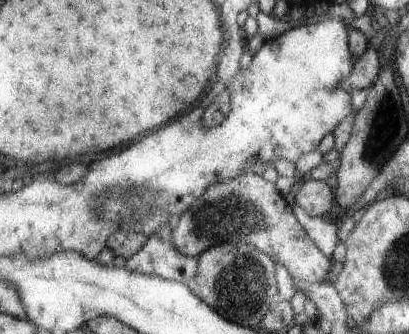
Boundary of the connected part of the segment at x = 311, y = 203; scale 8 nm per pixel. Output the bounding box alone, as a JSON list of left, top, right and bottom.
[295,180,334,217]

